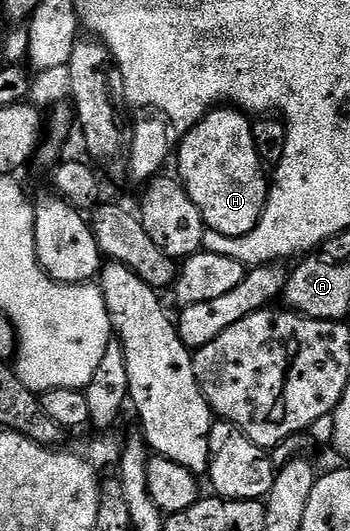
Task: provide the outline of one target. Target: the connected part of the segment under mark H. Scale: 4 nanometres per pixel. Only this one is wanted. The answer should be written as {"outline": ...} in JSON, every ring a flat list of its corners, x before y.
{"outline":[[214,108,199,124,184,131,182,138,181,147,175,150,176,173,191,200,195,200,206,227,228,238,247,236,259,224,271,185,270,179,265,179,266,167,255,148,250,115,236,108]]}

